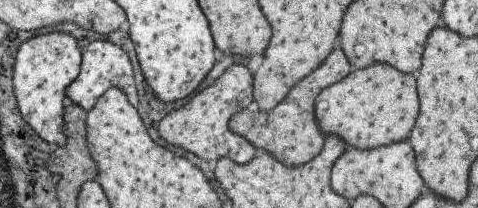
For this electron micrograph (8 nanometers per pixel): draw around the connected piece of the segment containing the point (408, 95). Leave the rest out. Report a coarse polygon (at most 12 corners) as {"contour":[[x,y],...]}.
{"contour":[[374,63],[322,89],[322,133],[372,149],[404,139],[412,75]]}

